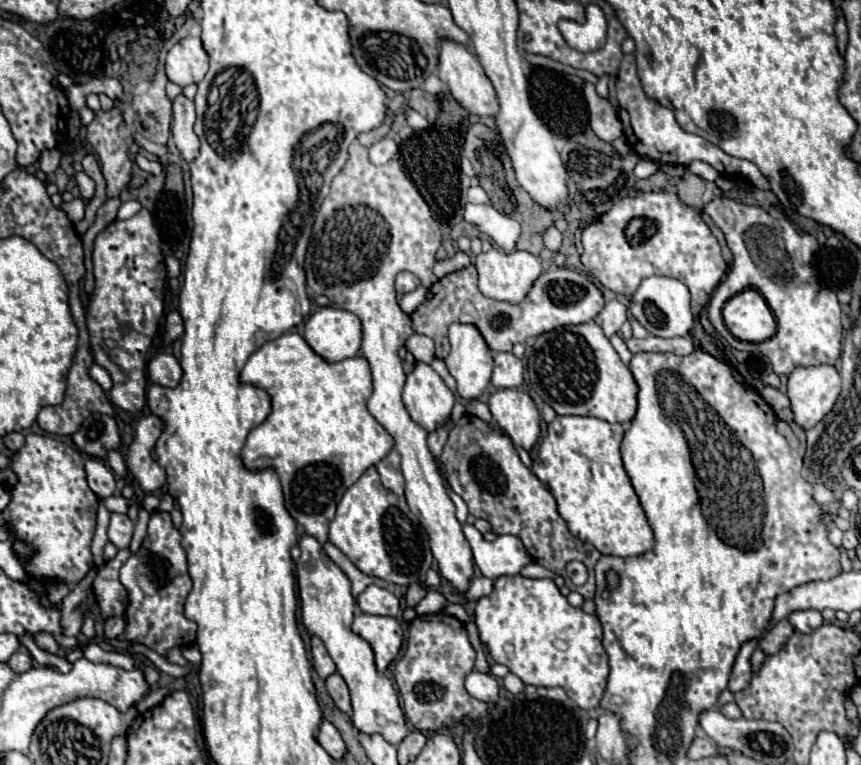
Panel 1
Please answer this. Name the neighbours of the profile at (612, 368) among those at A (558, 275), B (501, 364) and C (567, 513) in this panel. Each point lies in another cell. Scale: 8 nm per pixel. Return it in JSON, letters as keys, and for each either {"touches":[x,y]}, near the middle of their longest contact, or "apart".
{"A":{"touches":[559,326]},"B":{"touches":[525,369]},"C":{"touches":[593,417]}}

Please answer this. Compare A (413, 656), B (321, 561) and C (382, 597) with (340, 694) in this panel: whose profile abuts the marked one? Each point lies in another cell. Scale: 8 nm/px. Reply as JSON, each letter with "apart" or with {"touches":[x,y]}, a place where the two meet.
{"A":"apart","B":{"touches":[348,690]},"C":"apart"}

